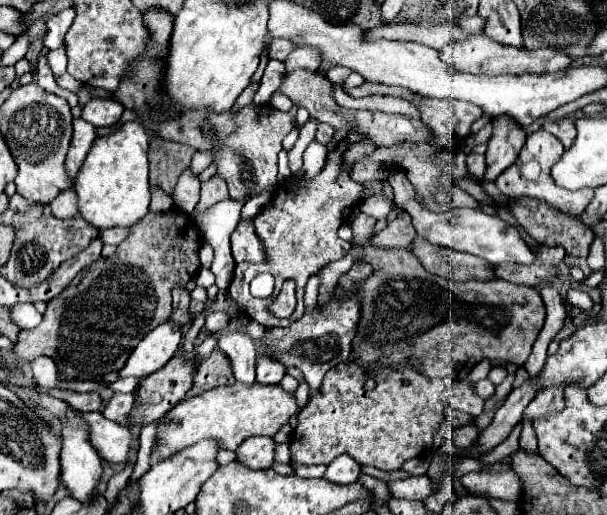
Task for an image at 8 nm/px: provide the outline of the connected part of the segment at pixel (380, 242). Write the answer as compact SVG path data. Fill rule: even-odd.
M405 213L403 217L395 218L385 229L375 234L371 239L371 245L383 248L408 248L417 233L411 225L409 214Z

